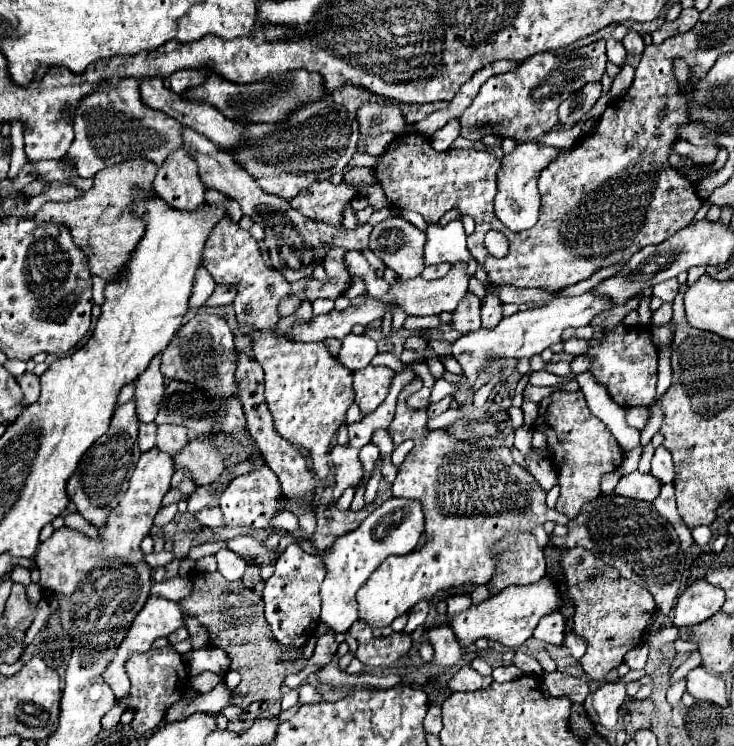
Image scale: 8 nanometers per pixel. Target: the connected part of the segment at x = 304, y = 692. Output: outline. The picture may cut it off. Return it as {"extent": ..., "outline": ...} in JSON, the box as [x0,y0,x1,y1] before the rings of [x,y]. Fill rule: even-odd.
{"extent":[300,685,322,703],"outline":[[[312,685],[300,687],[300,703],[322,703],[322,695]]]}

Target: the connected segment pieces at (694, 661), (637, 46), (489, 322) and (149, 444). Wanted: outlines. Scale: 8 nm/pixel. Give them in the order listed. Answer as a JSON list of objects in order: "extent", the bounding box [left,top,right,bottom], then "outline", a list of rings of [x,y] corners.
[{"extent":[670,650,702,685],"outline":[[[698,650],[693,651],[690,658],[686,660],[670,677],[670,685],[673,685],[677,680],[685,677],[692,669],[702,664],[702,657]]]},{"extent":[624,31,644,55],"outline":[[[630,31],[628,37],[624,39],[624,47],[626,47],[626,51],[632,53],[632,55],[642,55],[642,51],[644,51],[644,41],[642,41],[642,37],[640,37],[636,31]]]},{"extent":[482,291,502,329],"outline":[[[486,291],[484,303],[482,303],[482,327],[492,329],[500,323],[500,319],[502,319],[502,303],[492,291]]]},{"extent":[140,423,156,451],"outline":[[[140,423],[140,451],[150,451],[156,445],[156,425],[154,423]]]}]

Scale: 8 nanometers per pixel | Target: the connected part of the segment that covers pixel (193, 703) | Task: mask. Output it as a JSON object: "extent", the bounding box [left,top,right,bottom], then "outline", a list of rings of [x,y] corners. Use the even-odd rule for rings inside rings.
{"extent":[166,683,234,721],"outline":[[[218,683],[210,693],[204,695],[184,695],[178,703],[174,703],[168,713],[166,713],[166,721],[180,721],[186,719],[186,715],[192,713],[210,713],[210,715],[218,715],[218,711],[226,705],[232,703],[234,693],[226,689],[224,683]]]}

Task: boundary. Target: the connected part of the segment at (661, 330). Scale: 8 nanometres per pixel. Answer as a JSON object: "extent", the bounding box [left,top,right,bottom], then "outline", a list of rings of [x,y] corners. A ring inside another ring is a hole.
{"extent":[652,325,670,349],"outline":[[[664,325],[664,327],[652,327],[652,333],[654,333],[654,343],[662,349],[666,345],[670,345],[670,325]]]}

